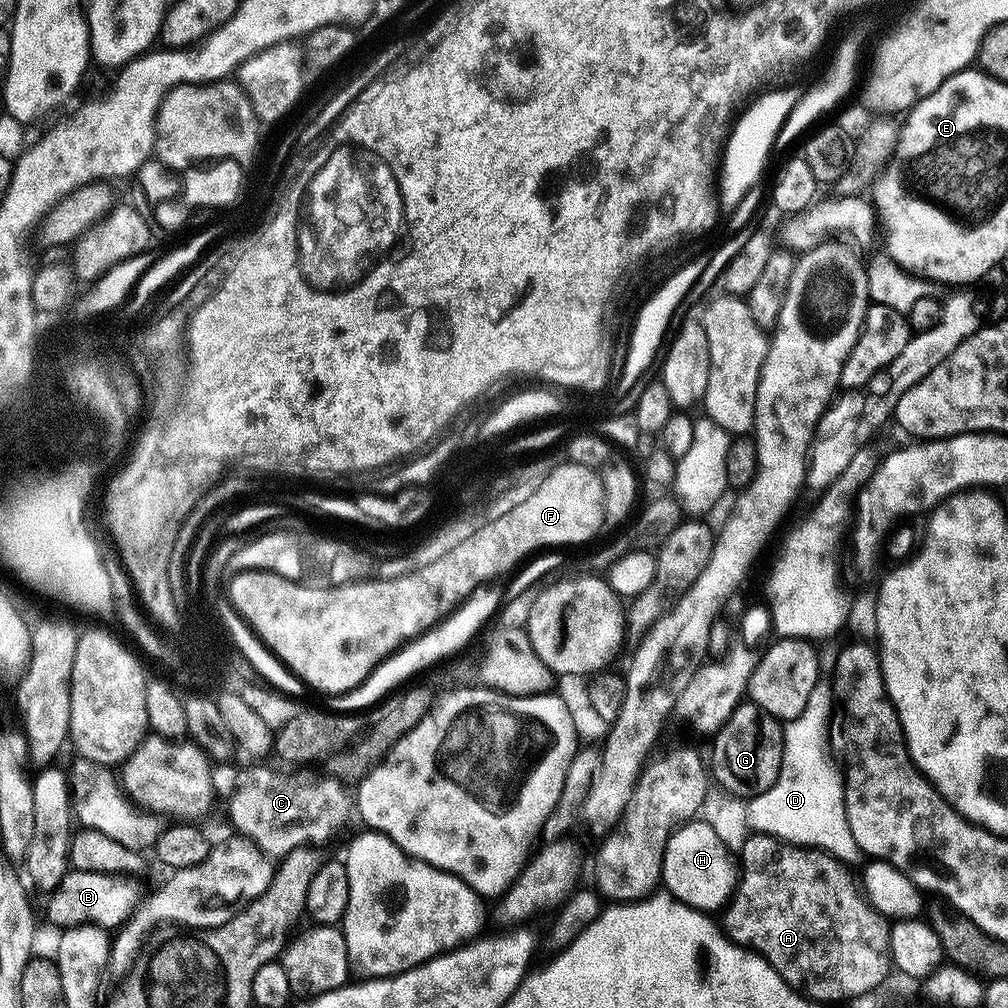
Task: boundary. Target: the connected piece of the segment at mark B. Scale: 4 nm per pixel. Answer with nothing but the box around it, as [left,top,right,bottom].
[48,870,142,930]

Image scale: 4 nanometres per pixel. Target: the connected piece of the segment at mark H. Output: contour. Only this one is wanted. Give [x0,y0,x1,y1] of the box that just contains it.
[662,818,738,914]

